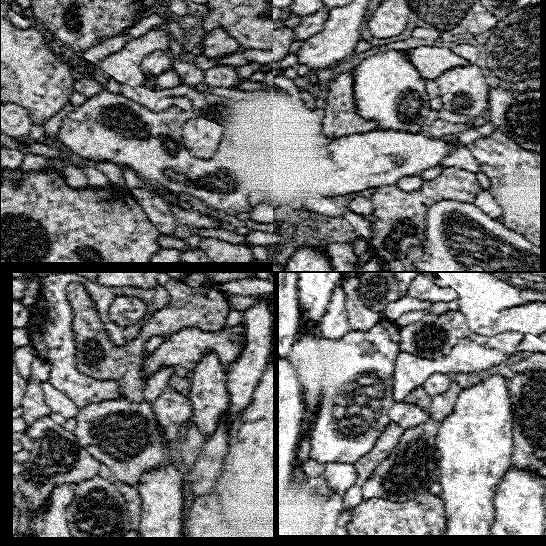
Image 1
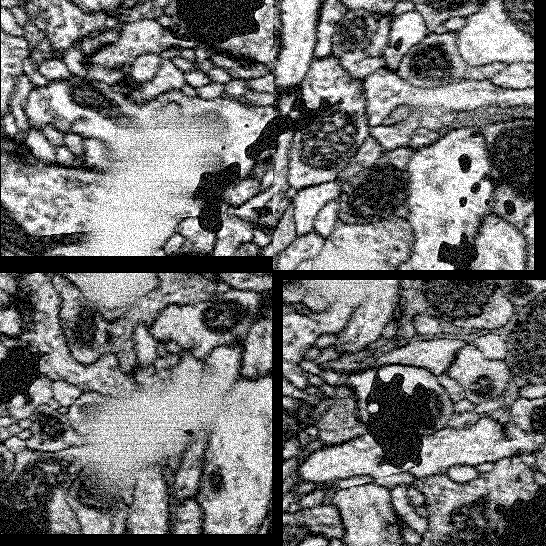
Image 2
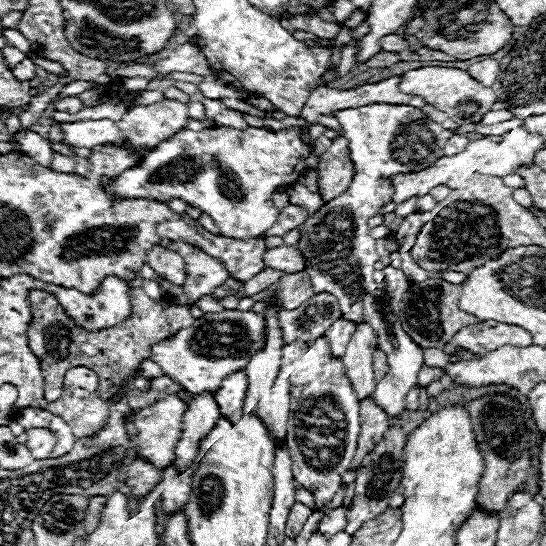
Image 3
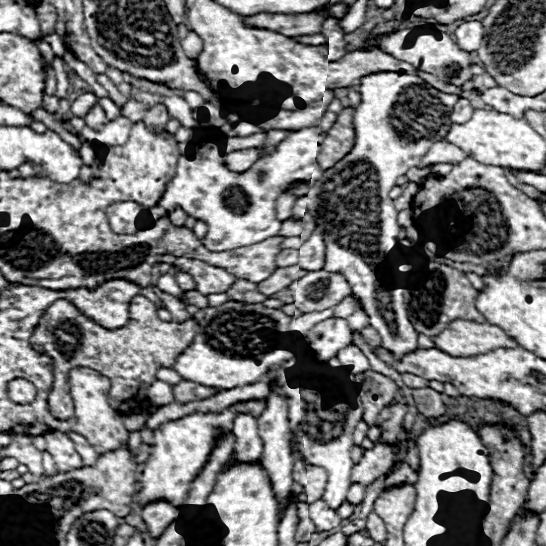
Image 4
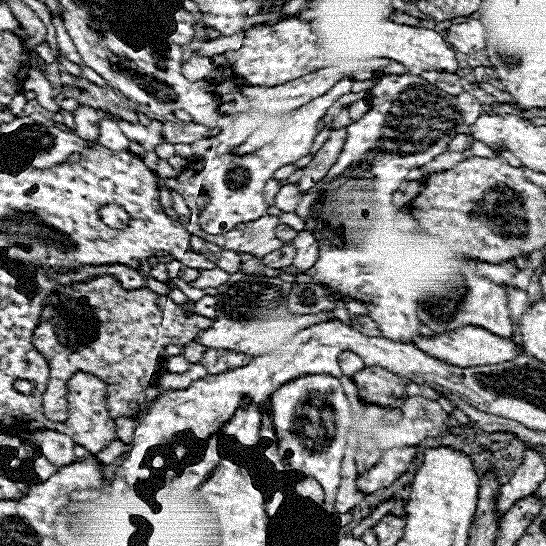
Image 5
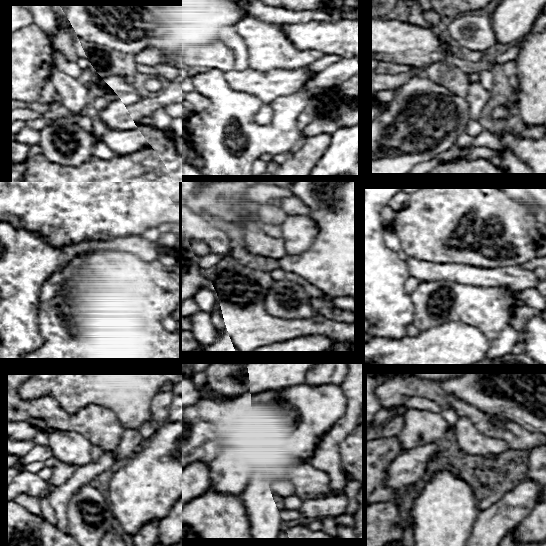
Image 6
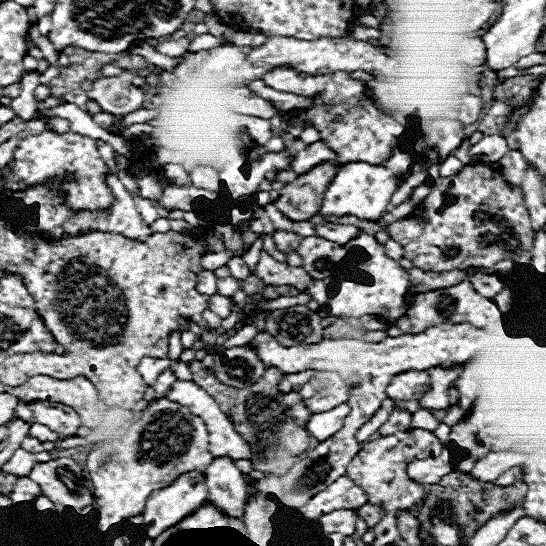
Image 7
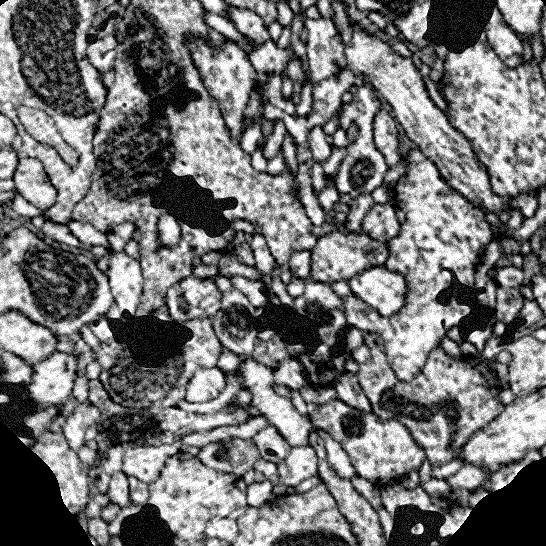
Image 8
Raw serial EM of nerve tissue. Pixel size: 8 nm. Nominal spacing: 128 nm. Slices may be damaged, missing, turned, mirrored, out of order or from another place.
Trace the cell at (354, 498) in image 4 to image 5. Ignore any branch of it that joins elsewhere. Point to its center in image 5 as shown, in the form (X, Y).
(348, 495)

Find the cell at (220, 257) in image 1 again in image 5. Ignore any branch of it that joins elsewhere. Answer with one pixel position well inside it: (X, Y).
(225, 259)

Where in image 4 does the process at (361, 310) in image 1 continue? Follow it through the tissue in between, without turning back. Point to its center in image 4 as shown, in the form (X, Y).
(328, 337)

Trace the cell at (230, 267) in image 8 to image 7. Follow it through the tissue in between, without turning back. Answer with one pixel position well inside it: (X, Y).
(272, 273)

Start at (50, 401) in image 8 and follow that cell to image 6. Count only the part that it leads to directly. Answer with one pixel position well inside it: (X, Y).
(231, 471)

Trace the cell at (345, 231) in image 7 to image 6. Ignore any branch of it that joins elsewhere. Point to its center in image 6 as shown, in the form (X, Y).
(292, 206)

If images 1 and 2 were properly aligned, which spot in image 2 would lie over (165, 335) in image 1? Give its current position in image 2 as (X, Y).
(149, 317)

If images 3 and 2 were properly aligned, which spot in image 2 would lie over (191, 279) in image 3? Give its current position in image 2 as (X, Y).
(223, 244)

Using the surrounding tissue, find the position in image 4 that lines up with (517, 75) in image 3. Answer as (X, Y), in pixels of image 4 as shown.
(501, 42)

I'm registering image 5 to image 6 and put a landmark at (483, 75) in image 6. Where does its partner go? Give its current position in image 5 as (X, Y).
(471, 77)

